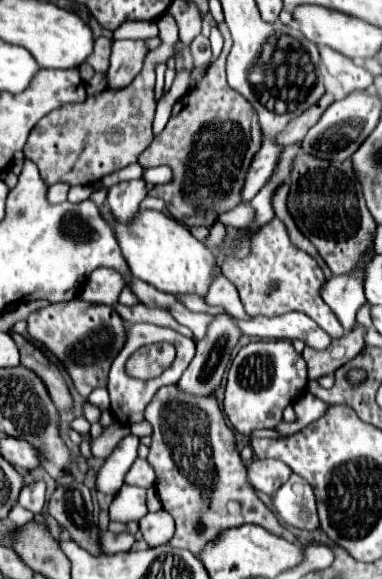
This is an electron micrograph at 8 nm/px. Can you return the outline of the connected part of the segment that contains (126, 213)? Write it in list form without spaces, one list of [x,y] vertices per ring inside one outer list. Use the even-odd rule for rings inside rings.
[[[143,178],[119,182],[107,190],[107,204],[119,222],[129,222],[137,214],[139,204],[147,192],[147,182]]]

